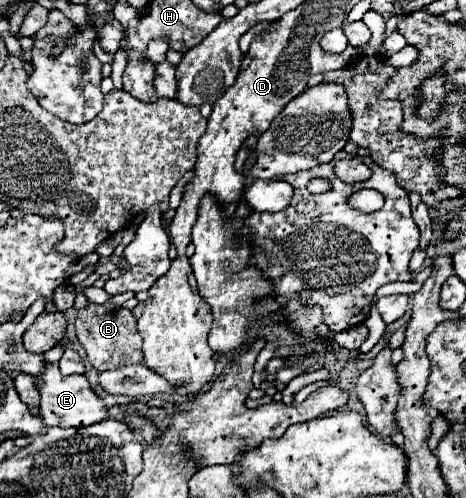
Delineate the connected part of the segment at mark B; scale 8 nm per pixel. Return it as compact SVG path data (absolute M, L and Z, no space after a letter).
M89 303L83 311L79 311L75 329L77 329L77 339L87 351L87 357L91 365L97 371L113 371L123 365L135 365L141 363L143 353L141 353L141 335L137 333L137 321L131 315L129 309L123 309L119 305L93 305Z

